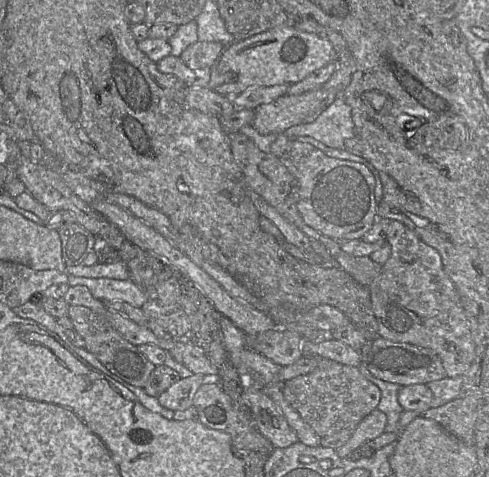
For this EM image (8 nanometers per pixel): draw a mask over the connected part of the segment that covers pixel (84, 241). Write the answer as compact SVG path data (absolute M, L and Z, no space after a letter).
M78 223L67 224L58 230L62 242L63 260L67 267L83 264L87 255L97 246L97 238Z

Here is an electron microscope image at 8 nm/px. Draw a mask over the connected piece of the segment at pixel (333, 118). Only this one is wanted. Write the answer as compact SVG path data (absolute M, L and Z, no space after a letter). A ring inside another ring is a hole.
M342 97L336 98L313 122L288 128L284 134L289 137L311 137L330 148L343 149L344 141L353 136L354 123L351 108Z

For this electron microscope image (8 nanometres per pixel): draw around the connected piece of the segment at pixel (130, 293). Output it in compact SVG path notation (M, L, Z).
M68 275L68 285L85 286L92 296L100 301L122 301L141 308L148 300L148 294L132 281L110 278L85 278Z

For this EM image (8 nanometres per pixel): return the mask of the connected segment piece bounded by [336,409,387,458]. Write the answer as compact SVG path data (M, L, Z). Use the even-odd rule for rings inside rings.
M373 410L356 427L351 438L336 452L347 458L354 450L384 433L387 416L380 410Z

